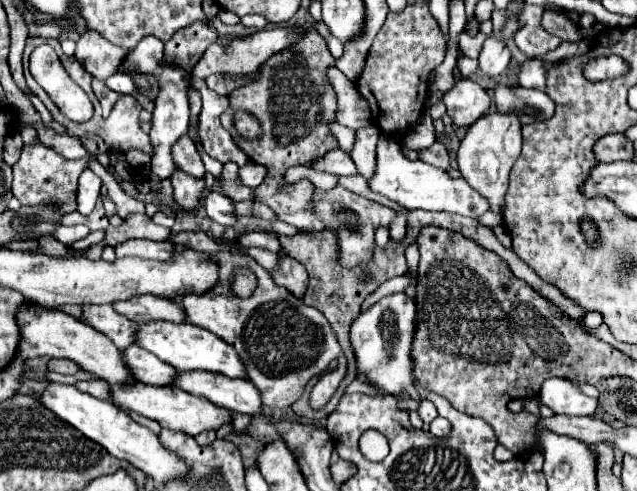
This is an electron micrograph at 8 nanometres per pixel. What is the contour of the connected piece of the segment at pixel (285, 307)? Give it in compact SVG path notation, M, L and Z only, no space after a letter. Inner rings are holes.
M219 250L213 258L221 262L221 266L217 266L217 286L213 286L209 294L201 294L201 298L197 298L197 294L181 298L187 320L195 326L207 328L237 350L249 380L257 386L257 390L261 390L261 402L265 402L267 408L289 408L313 376L327 374L333 360L339 360L339 364L345 362L329 322L319 310L303 304L303 300L289 294L287 288L277 286L271 274L249 254ZM239 264L249 266L259 280L257 290L247 300L235 298L229 288L233 266Z

